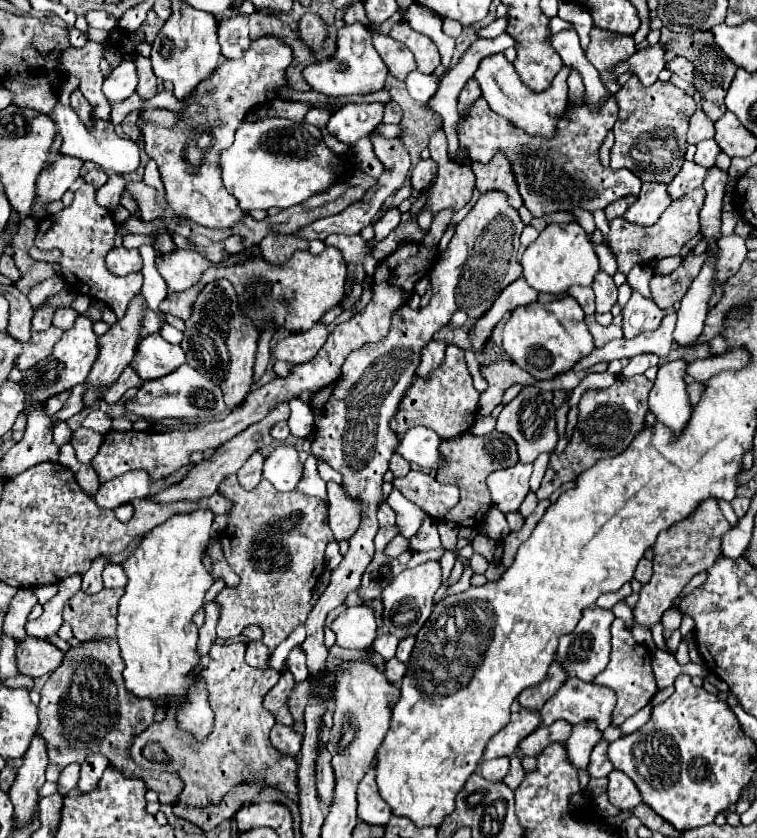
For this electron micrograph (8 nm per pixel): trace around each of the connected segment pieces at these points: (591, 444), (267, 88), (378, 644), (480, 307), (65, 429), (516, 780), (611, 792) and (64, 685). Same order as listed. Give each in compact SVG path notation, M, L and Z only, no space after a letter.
M619 375L617 381L609 389L595 389L583 393L579 401L579 421L575 425L575 431L561 453L551 453L549 467L545 471L545 477L541 481L539 491L535 493L539 499L549 499L549 495L559 489L563 483L573 481L581 471L589 469L595 461L603 457L619 455L627 449L627 445L633 441L633 437L643 429L645 425L645 413L649 411L647 399L653 383L645 375L635 377L623 377Z
M263 35L251 41L243 59L221 59L219 67L215 67L215 75L199 83L195 97L183 99L185 107L179 111L179 123L175 127L167 129L137 117L135 125L143 133L145 153L157 163L167 201L177 213L211 229L229 229L245 215L235 197L223 187L221 171L217 167L219 153L231 145L237 125L249 111L277 99L277 91L287 87L285 71L291 65L291 59L291 47L281 39L275 39L275 35Z
M383 633L383 635L379 635L377 639L375 639L375 651L383 657L383 661L389 661L389 659L393 659L395 657L395 649L397 649L397 639L393 637L393 635L389 635L389 633Z
M489 191L481 195L469 215L459 223L447 253L431 271L429 281L433 285L433 297L429 305L421 309L411 309L409 305L399 307L399 311L393 315L387 337L383 337L379 343L369 343L361 349L355 349L347 357L341 377L329 387L317 391L311 399L317 431L317 439L311 443L311 453L343 475L341 487L345 489L347 497L361 501L361 525L349 539L349 551L339 567L333 569L329 587L323 591L305 621L307 639L301 643L301 649L307 655L311 683L317 683L327 673L329 651L323 645L325 617L331 609L345 601L347 593L359 587L361 575L375 553L373 539L379 531L377 507L383 501L383 473L389 469L389 459L399 443L397 435L389 429L389 421L397 413L399 399L403 397L405 389L413 383L415 369L421 361L421 349L437 329L449 323L457 309L463 309L471 319L477 319L491 307L491 303L507 285L521 277L517 249L523 227L525 225L521 223L519 213L507 203L507 197L501 191Z
M59 421L59 423L55 425L55 429L53 429L53 435L55 435L55 443L59 443L59 447L61 447L61 445L69 443L71 429L69 429L69 425L67 425L65 421Z
M513 755L511 757L511 769L509 769L509 773L507 773L507 777L503 779L503 783L507 783L507 787L511 787L513 791L519 787L519 783L523 781L523 777L525 777L525 771L523 771L523 767L521 767L521 761Z
M611 771L607 795L611 805L615 805L617 809L633 809L641 803L641 795L635 789L635 783L621 771Z
M95 639L91 643L81 643L77 647L71 647L59 669L55 669L47 683L41 689L41 703L39 703L39 735L47 743L47 753L49 753L49 765L47 765L47 781L57 781L59 773L63 771L65 765L77 761L83 763L87 753L103 753L111 765L121 769L127 777L139 777L145 779L147 787L159 793L161 803L175 803L179 797L179 791L183 789L183 781L175 773L165 773L165 771L151 771L135 765L135 761L129 755L129 747L133 743L133 737L143 733L151 723L155 715L155 707L147 699L137 699L133 697L125 685L123 685L123 659L119 653L119 645L115 639Z

